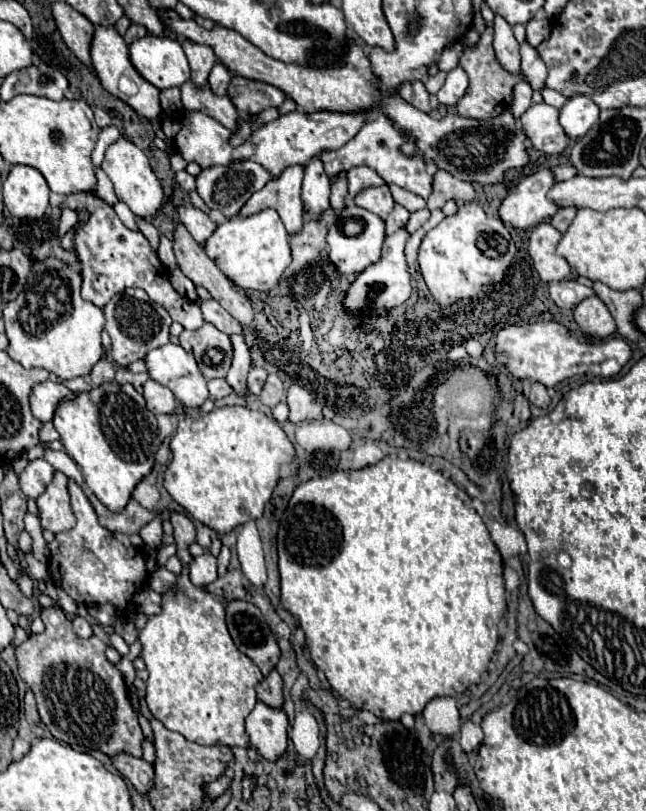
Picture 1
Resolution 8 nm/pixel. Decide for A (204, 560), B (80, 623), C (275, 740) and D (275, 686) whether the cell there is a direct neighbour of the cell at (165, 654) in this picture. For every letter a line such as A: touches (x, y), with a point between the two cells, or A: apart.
A: touches (189, 577)
B: apart
C: touches (244, 723)
D: touches (256, 686)

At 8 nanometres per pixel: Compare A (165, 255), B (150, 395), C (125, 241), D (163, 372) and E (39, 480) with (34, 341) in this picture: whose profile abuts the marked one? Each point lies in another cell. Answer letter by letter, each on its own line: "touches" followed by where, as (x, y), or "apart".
A: apart
B: apart
C: touches (81, 295)
D: apart
E: apart

